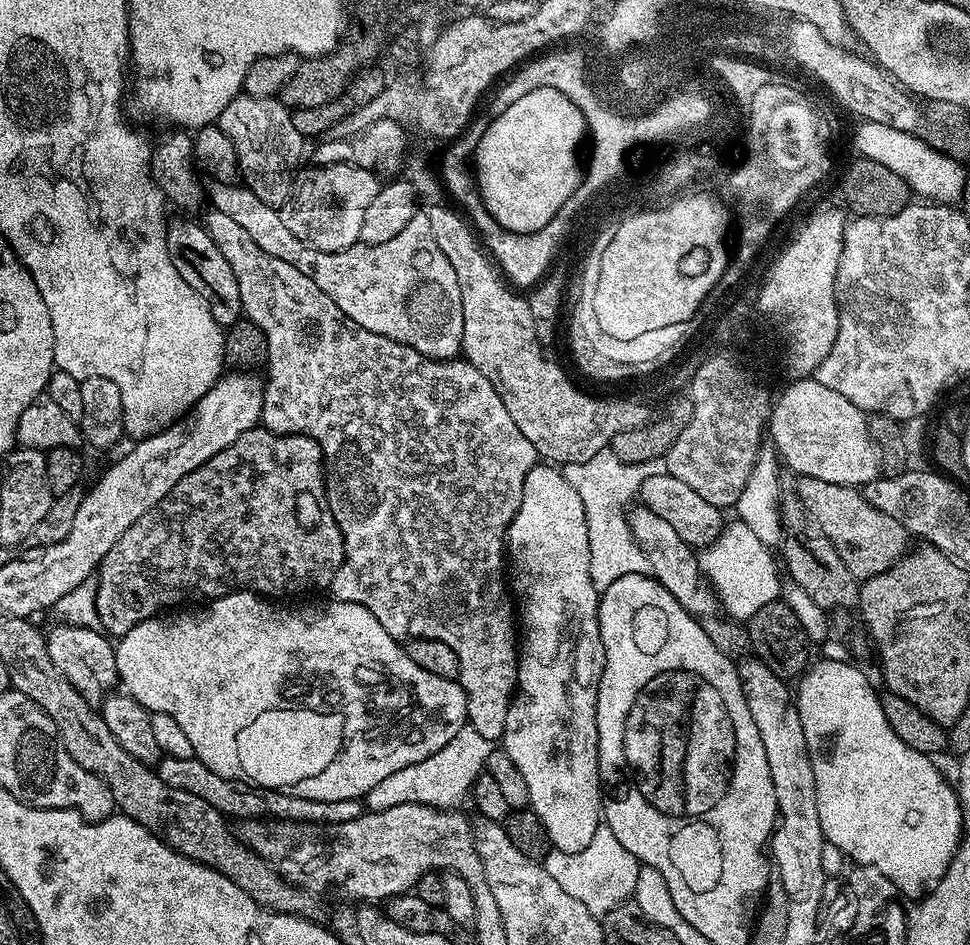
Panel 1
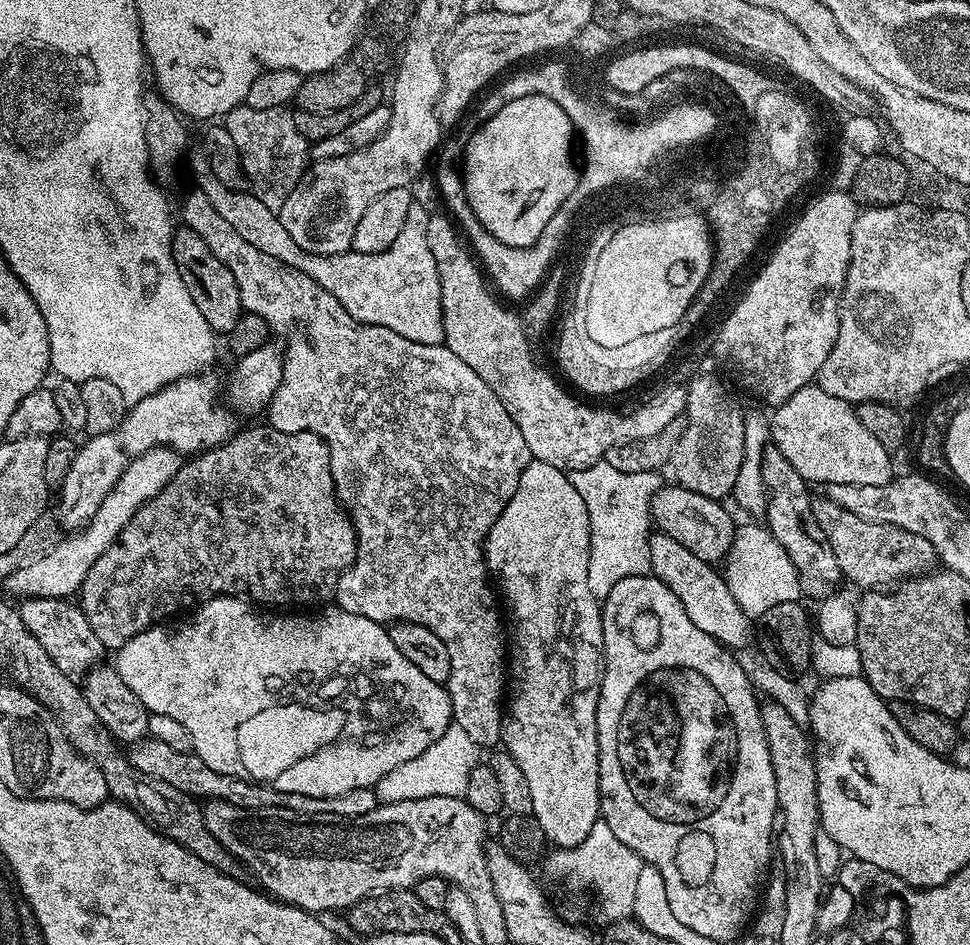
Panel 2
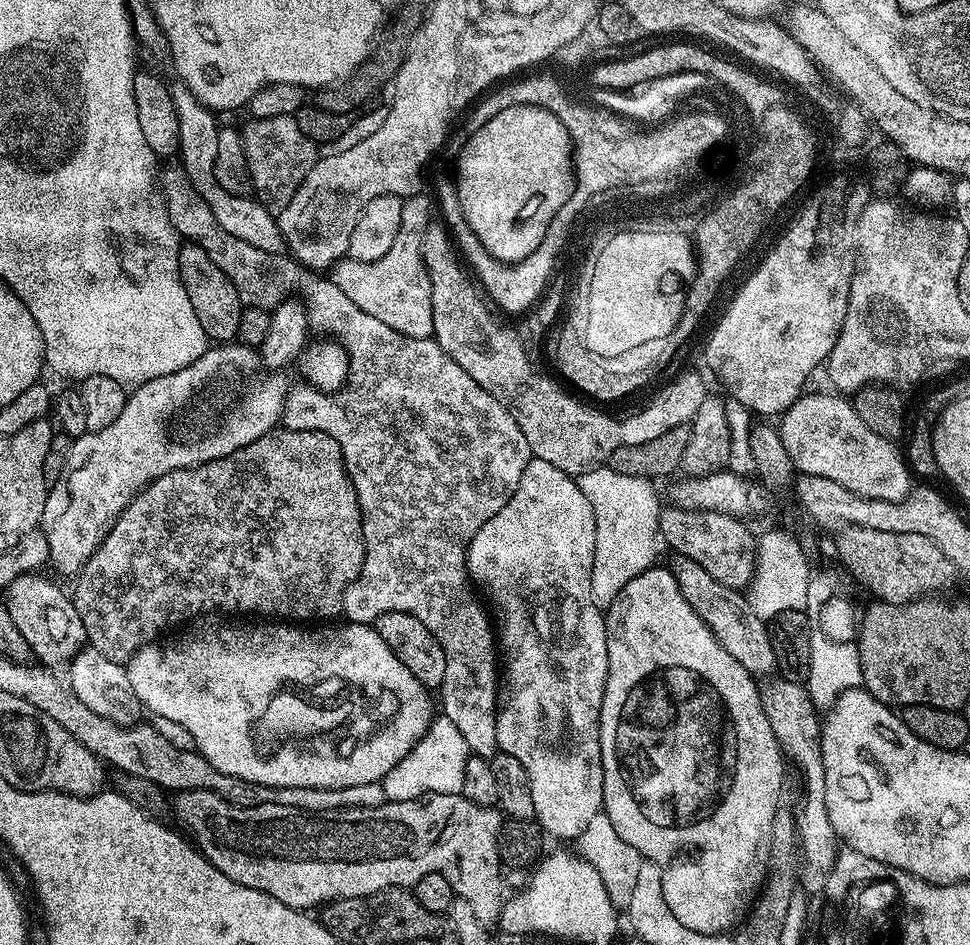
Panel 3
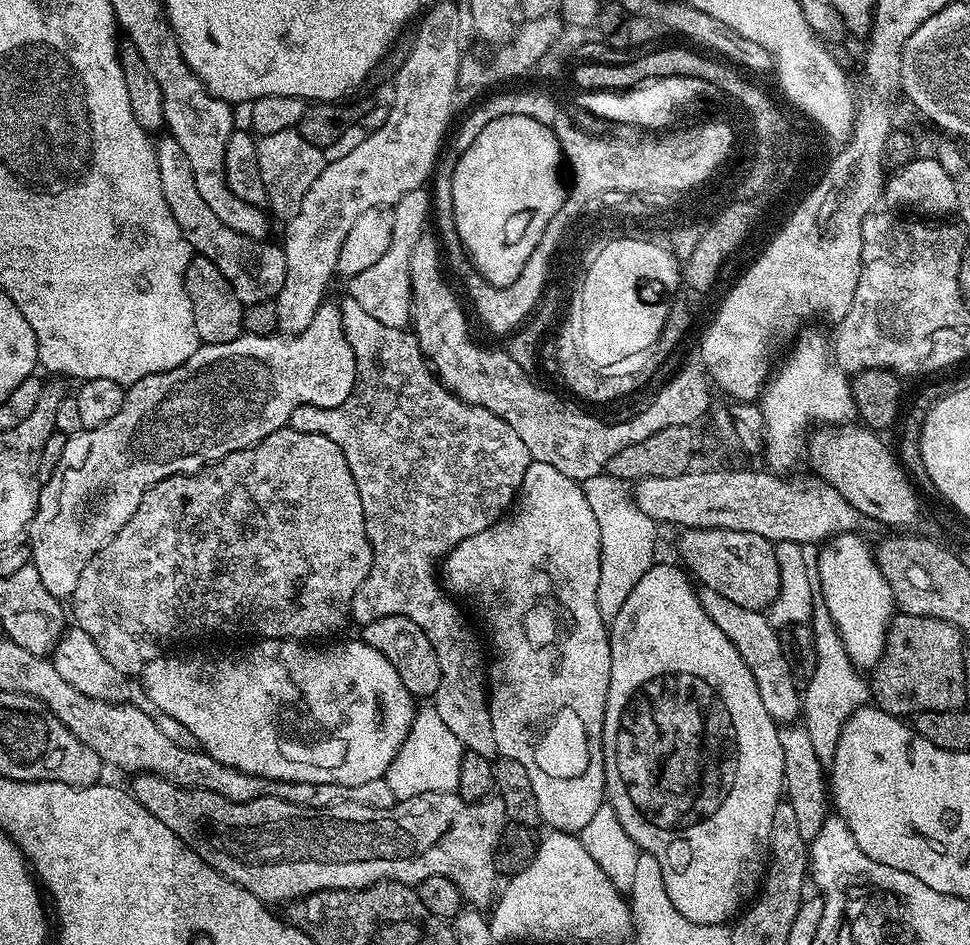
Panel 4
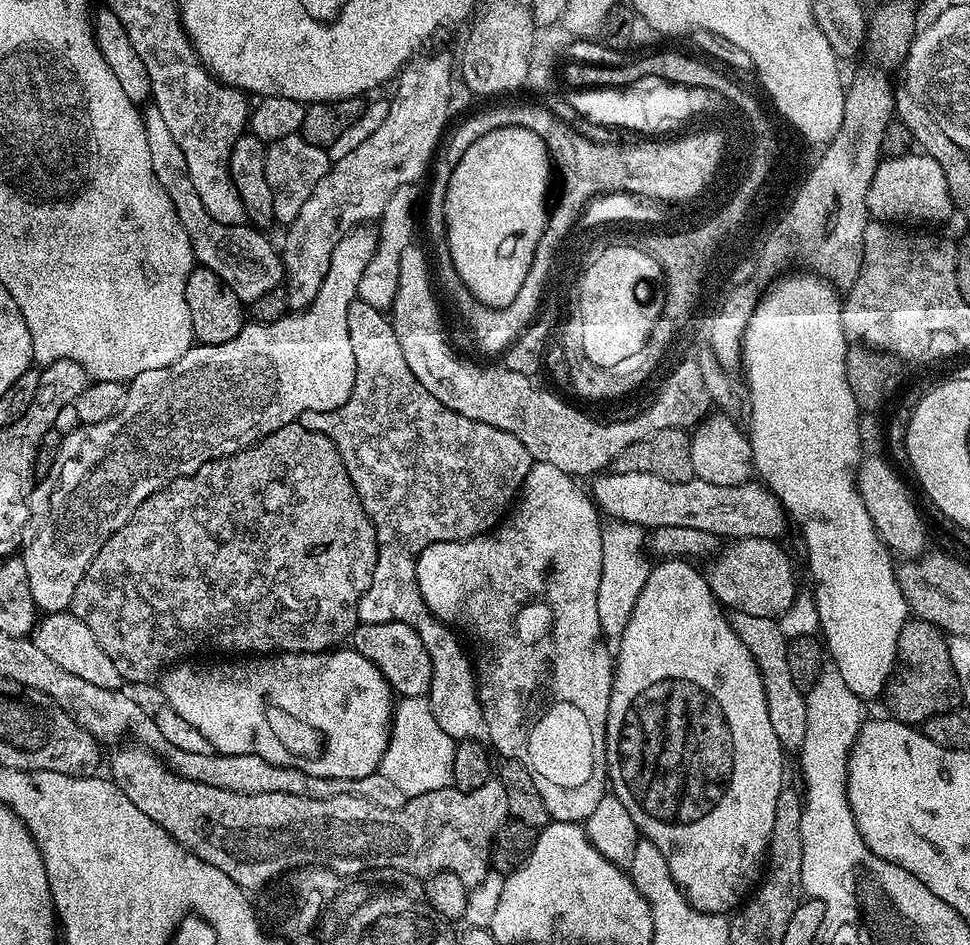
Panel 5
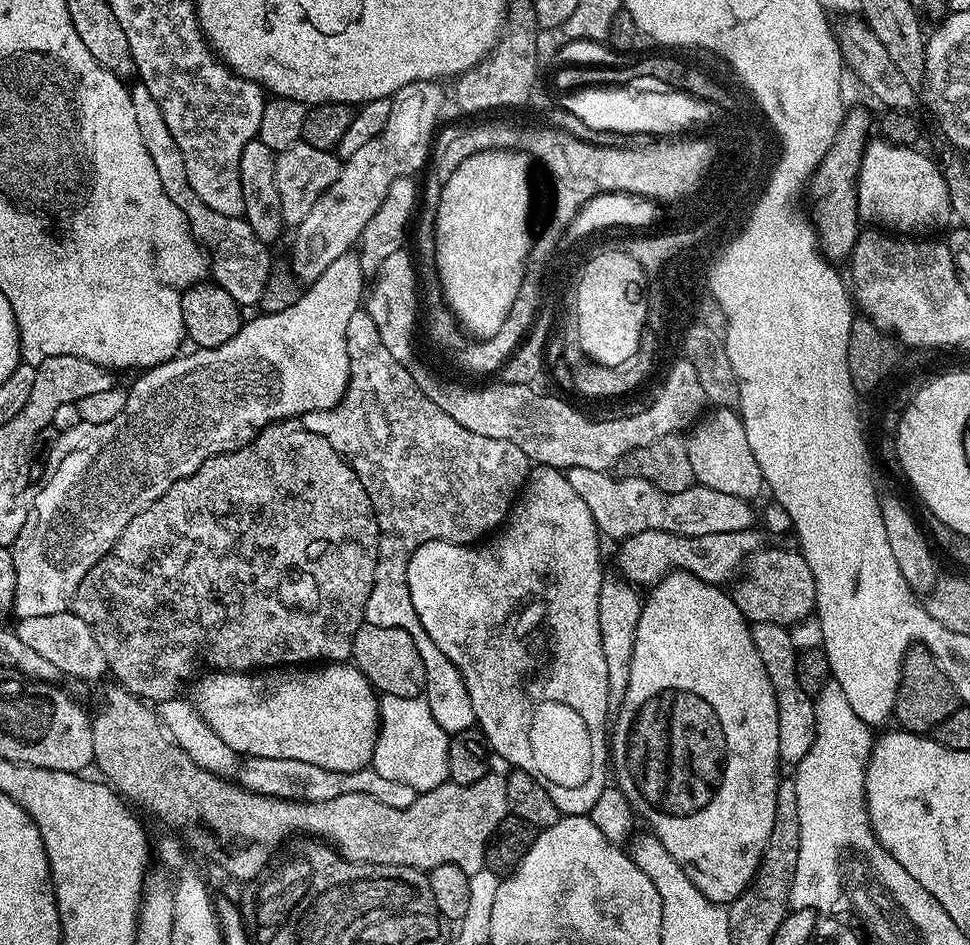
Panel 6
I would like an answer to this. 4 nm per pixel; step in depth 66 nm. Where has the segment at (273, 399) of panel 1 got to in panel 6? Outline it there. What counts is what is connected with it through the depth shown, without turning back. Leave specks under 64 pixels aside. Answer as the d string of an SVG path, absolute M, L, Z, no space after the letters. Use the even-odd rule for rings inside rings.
M136 82L131 85L132 105L134 106L134 118L137 122L138 134L144 143L150 156L150 162L154 164L154 170L158 172L158 182L162 182L162 190L174 202L177 213L188 222L188 229L200 245L209 265L210 276L219 284L234 302L241 306L253 304L259 305L260 297L264 294L264 287L268 276L274 270L274 263L268 257L269 249L257 239L240 216L223 216L214 210L210 210L200 201L198 194L190 190L190 182L186 182L184 164L181 162L181 154L174 142L172 135L166 130L166 118L162 118L162 110L158 102L146 90L146 86ZM367 310L358 311L350 318L350 326L346 326L346 346L350 358L350 378L344 396L333 408L305 412L302 422L306 430L326 437L330 446L334 446L334 450L338 450L348 461L358 474L376 512L381 535L380 557L376 563L370 598L366 598L364 623L401 628L411 634L428 671L422 696L428 701L434 722L438 722L446 733L461 732L476 724L474 706L470 706L470 694L466 694L466 682L458 666L454 666L434 644L430 634L426 634L410 602L408 560L419 544L431 540L476 542L495 533L507 521L510 509L528 479L530 461L521 448L514 446L514 442L485 438L483 434L474 434L474 430L466 430L466 426L454 422L454 418L438 407L429 393L427 396L416 385L417 377L396 360L390 350L386 350L386 342L382 342L382 334L378 334L378 326L374 326L374 318L370 318Z

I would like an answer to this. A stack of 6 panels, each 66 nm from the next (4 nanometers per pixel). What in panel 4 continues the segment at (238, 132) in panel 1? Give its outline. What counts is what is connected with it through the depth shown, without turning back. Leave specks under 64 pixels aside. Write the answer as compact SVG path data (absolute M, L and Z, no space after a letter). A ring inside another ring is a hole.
M296 128L278 130L276 134L266 134L256 141L258 150L258 174L262 174L262 186L268 196L267 207L272 208L273 217L281 216L281 221L286 222L298 210L306 190L322 174L325 158L321 149L310 146L306 138Z

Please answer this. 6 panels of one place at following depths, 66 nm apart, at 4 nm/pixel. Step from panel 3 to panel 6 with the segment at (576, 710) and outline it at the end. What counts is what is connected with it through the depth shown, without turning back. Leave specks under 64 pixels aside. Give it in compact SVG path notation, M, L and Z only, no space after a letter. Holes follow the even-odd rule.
M536 466L529 471L528 479L516 497L506 523L495 534L483 542L453 542L431 540L419 544L408 560L408 589L410 602L430 638L462 674L466 682L466 694L470 694L470 706L474 706L476 724L492 752L497 752L511 764L513 769L528 772L544 787L561 814L587 816L591 813L598 794L610 780L610 701L606 682L606 654L602 654L602 634L598 626L598 598L605 582L606 573L600 565L600 540L594 518L578 498L574 486L570 486L567 475L559 468Z

